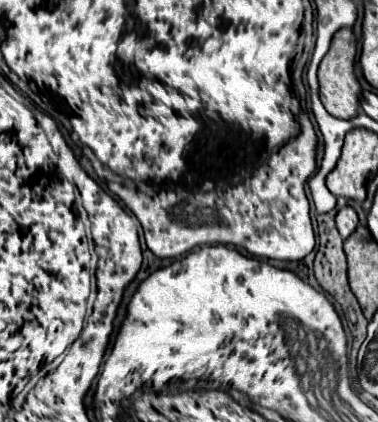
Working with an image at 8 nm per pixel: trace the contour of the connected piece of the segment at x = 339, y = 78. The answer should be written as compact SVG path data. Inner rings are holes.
M352 28L338 30L338 34L334 34L334 42L330 46L330 52L320 62L318 80L320 80L322 104L326 106L326 110L332 116L342 118L342 120L354 118L358 114L358 110L360 110L362 88L360 88L360 82L358 82L358 78L354 74L354 60L356 60L356 36L354 36Z

